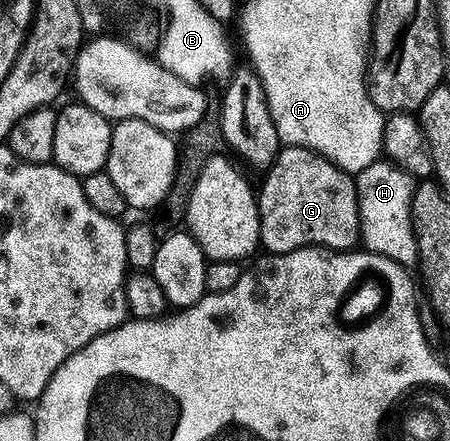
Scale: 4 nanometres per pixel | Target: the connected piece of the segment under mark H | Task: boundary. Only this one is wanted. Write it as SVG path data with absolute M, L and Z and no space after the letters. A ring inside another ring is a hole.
M392 163L390 167L374 167L371 164L367 165L367 169L356 172L355 182L357 185L357 208L361 214L361 230L364 238L366 240L369 238L374 243L372 246L376 248L382 258L394 259L407 269L416 268L419 263L417 257L417 232L413 230L413 217L411 214L415 198L415 192L413 192L414 176L409 175L396 163Z

